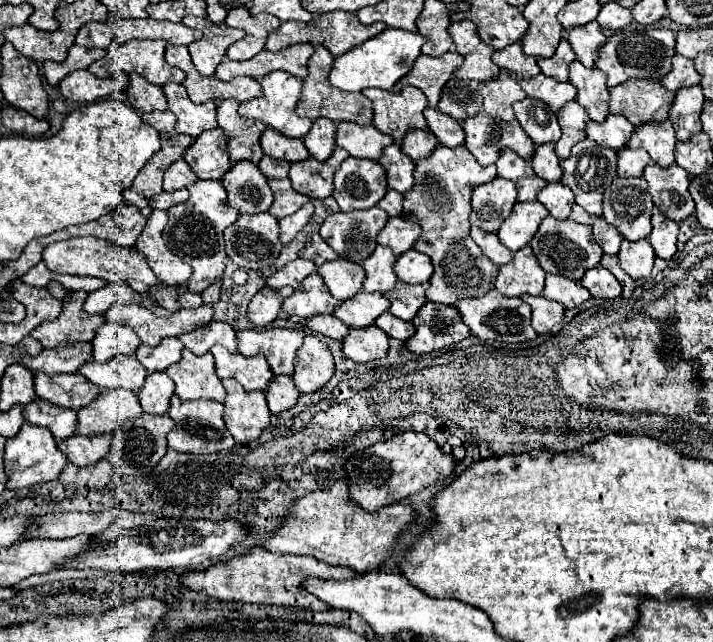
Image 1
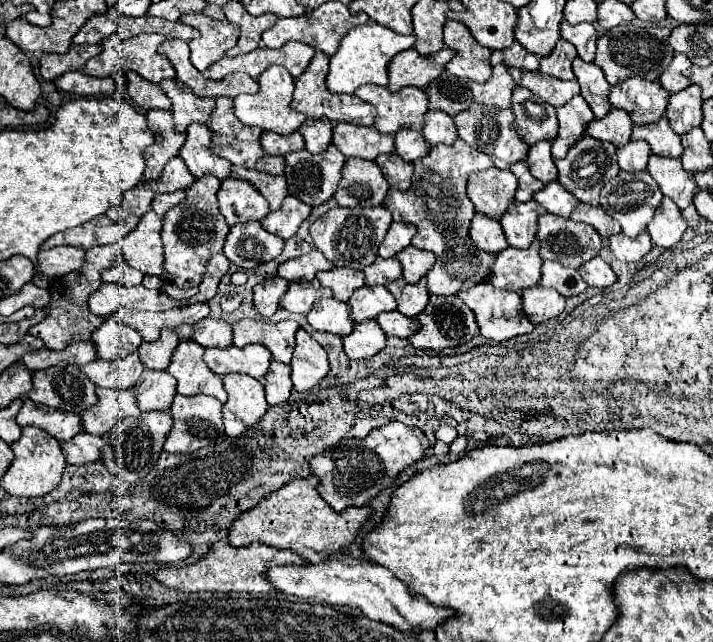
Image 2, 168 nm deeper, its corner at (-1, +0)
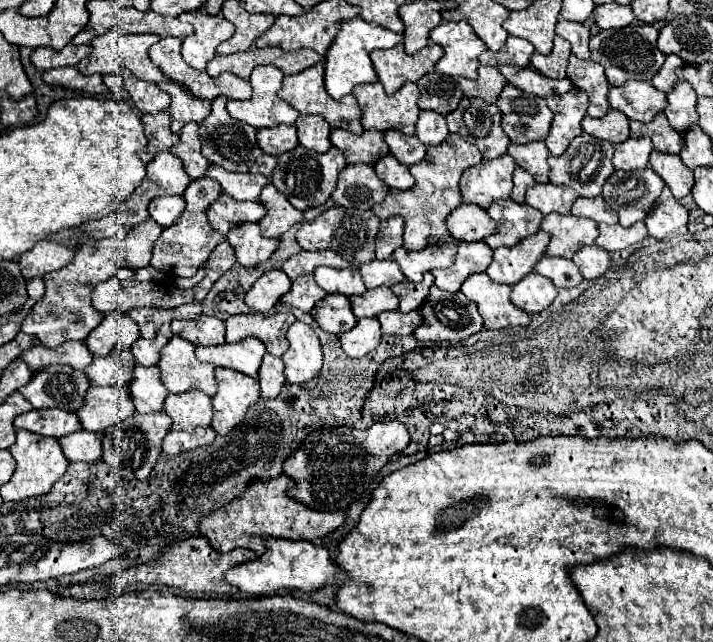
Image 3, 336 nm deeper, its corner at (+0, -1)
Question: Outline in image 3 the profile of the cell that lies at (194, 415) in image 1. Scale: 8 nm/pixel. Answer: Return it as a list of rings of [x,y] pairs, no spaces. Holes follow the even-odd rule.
[[[187,391],[181,395],[167,395],[163,411],[173,419],[171,431],[163,439],[163,451],[177,455],[215,441],[211,429],[213,405],[203,391]]]

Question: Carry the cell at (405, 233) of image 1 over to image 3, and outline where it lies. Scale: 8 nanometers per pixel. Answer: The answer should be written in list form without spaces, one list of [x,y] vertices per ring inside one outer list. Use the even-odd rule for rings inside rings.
[[[401,217],[385,219],[381,223],[381,231],[377,235],[377,249],[375,249],[377,259],[391,259],[393,251],[397,247],[403,247],[403,231],[405,231],[405,221]]]

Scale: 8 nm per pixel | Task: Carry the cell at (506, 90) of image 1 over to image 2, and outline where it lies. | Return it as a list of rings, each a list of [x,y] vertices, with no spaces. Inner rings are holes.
[[[498,64],[498,66],[492,66],[492,76],[484,84],[468,82],[468,86],[470,86],[476,102],[482,102],[482,104],[488,104],[488,106],[510,108],[512,88],[516,86],[516,82],[508,74],[506,66]]]

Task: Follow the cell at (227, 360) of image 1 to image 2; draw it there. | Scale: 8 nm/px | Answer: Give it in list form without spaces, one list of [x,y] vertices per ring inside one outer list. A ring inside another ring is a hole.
[[[250,344],[244,348],[208,348],[204,352],[204,362],[218,376],[242,372],[260,380],[268,370],[270,352],[262,344]]]

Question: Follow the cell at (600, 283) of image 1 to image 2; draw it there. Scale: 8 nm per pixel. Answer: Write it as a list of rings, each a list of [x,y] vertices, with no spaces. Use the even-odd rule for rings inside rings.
[[[600,256],[592,258],[590,262],[584,262],[580,266],[580,274],[582,278],[588,282],[588,286],[598,286],[598,288],[606,288],[612,286],[616,282],[616,274],[610,268],[610,264],[606,264]]]

